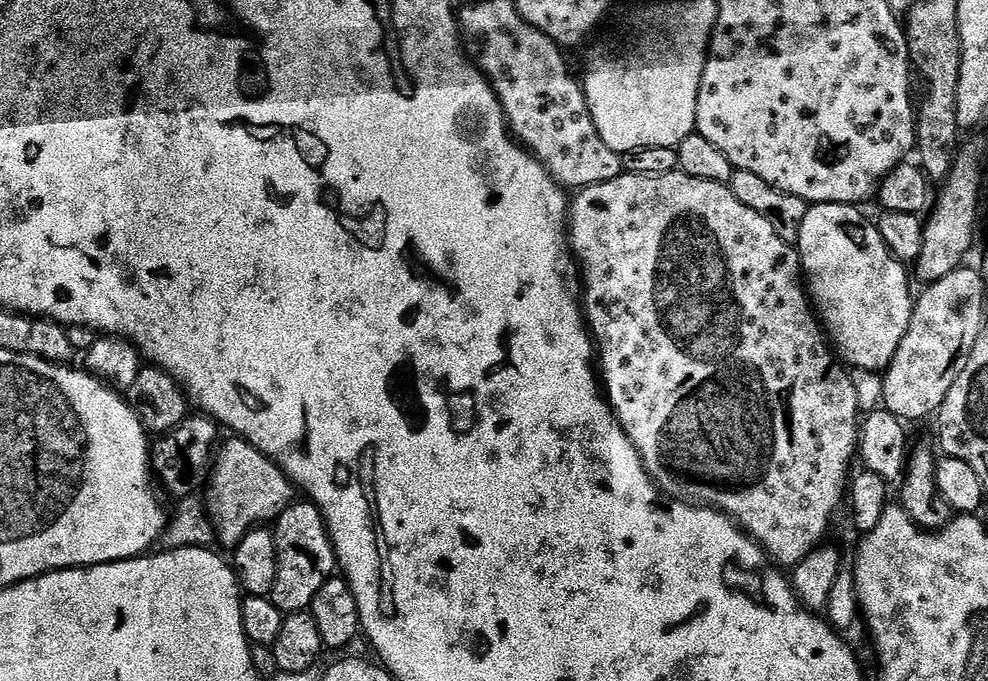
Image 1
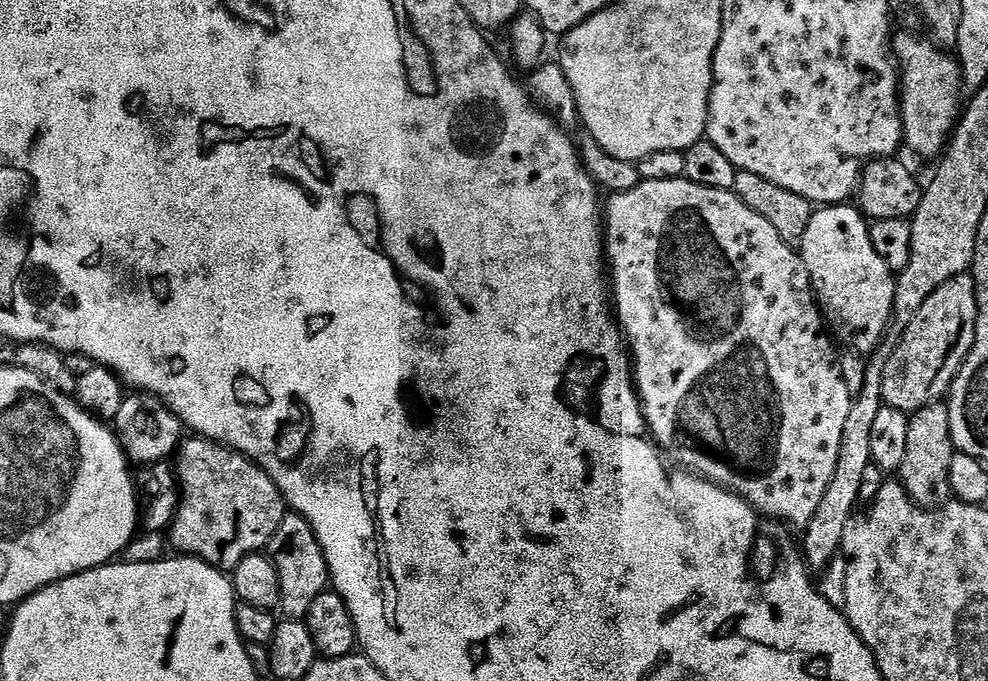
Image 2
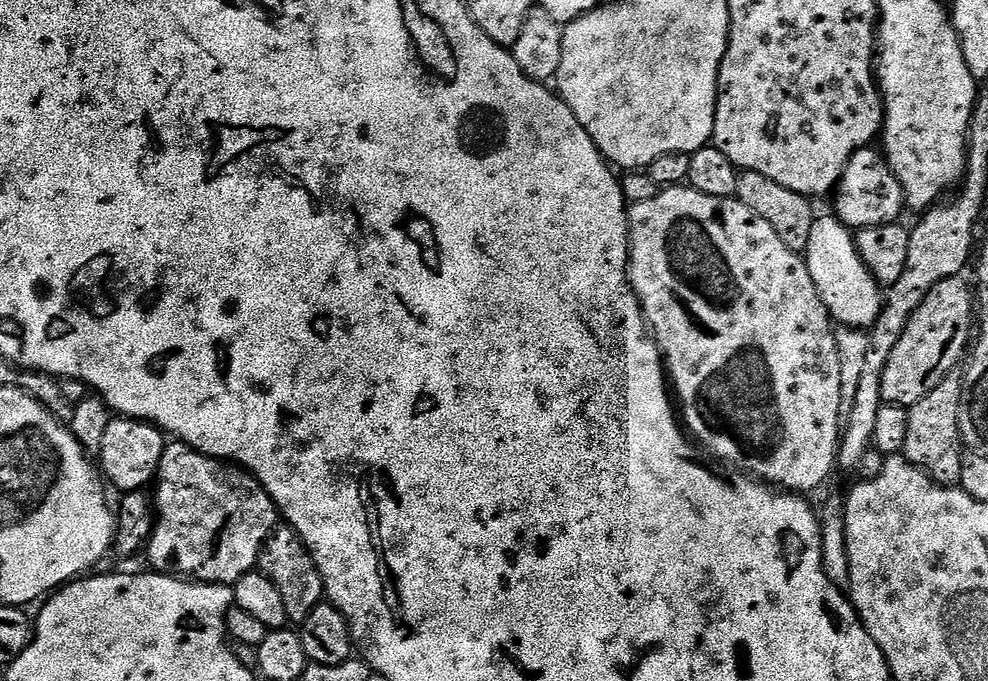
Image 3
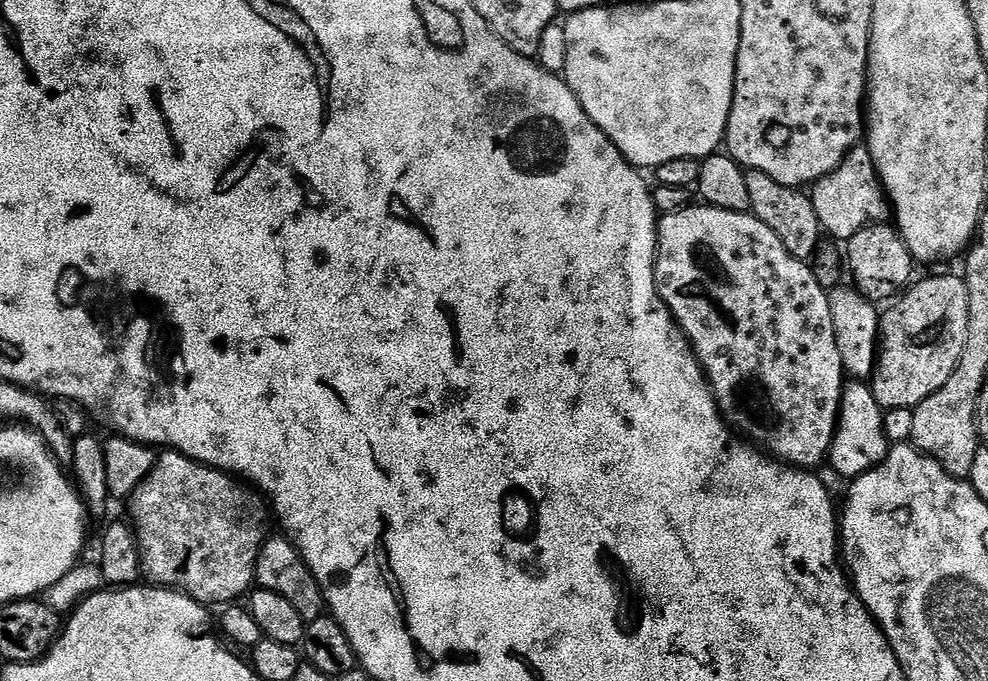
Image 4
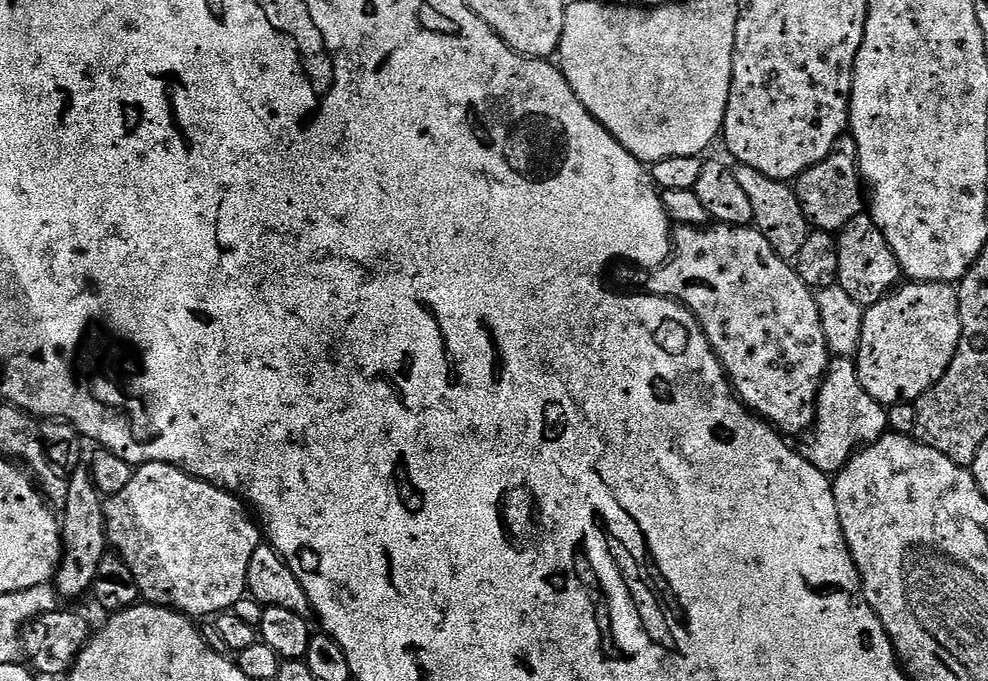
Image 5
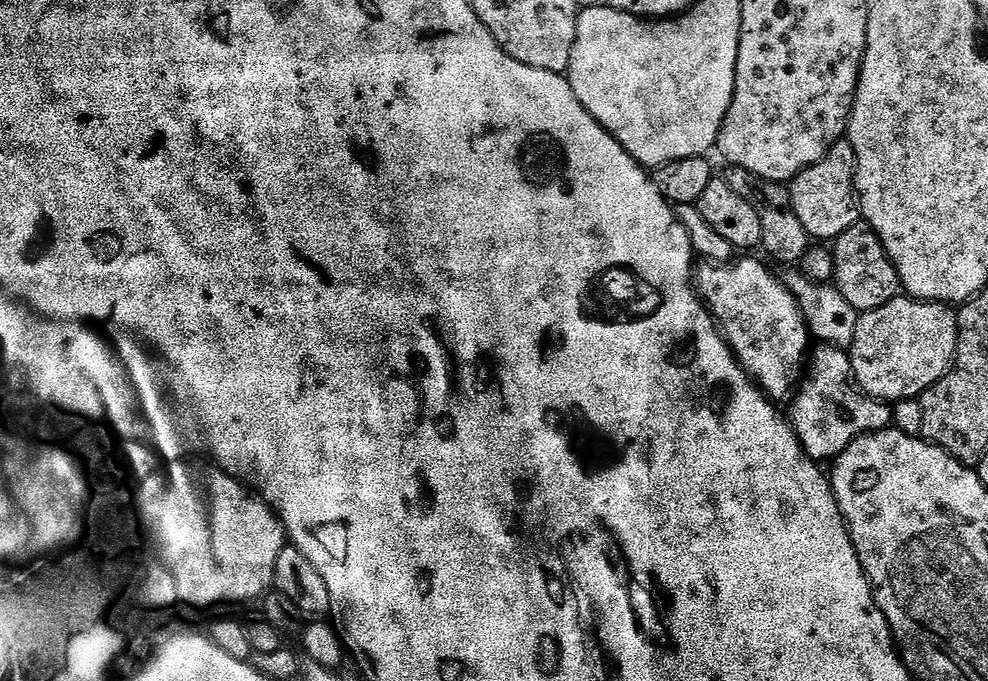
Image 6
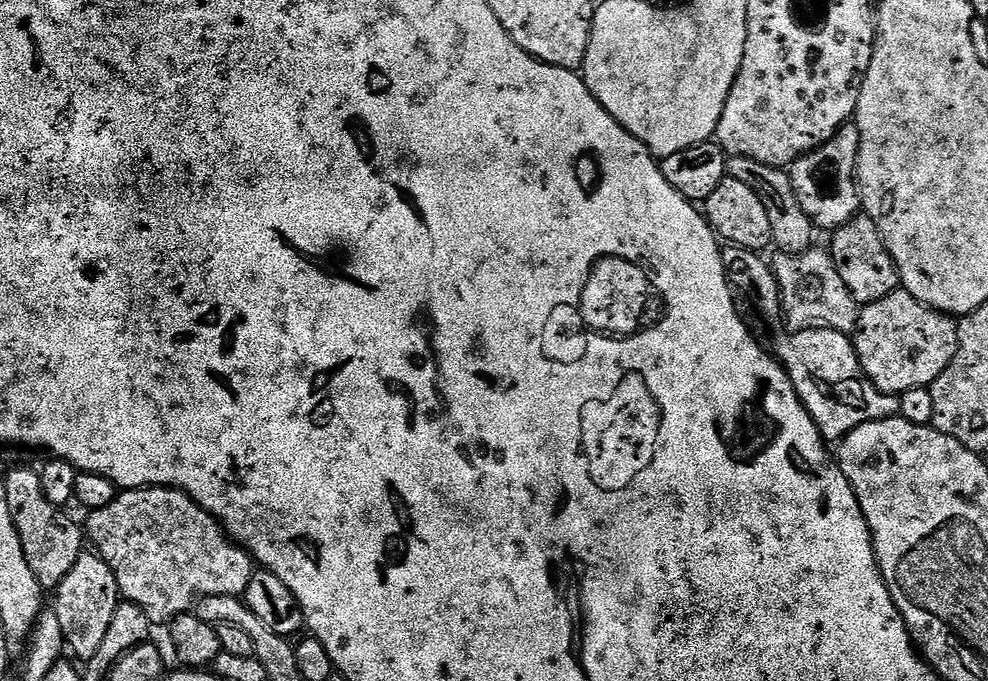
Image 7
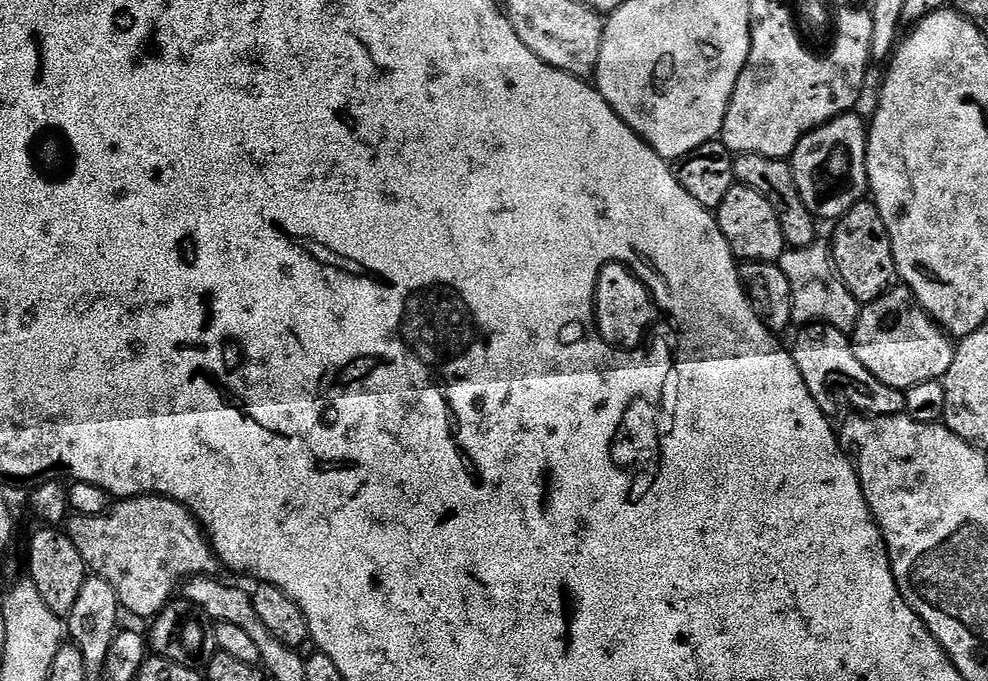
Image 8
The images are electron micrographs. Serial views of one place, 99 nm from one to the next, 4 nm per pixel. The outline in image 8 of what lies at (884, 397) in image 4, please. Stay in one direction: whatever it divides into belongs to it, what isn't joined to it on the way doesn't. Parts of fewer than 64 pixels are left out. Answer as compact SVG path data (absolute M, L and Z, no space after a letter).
M907 286L893 287L883 296L863 305L850 339L858 361L887 387L907 390L922 382L943 381L946 370L950 370L953 341L921 308Z

